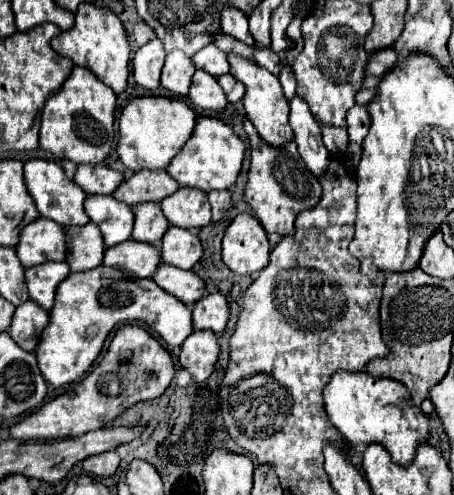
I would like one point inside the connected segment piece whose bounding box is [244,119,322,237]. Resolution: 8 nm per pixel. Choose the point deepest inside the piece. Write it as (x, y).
(279, 187)

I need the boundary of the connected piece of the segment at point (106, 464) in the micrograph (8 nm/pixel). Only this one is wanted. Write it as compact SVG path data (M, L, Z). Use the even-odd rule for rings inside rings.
M116 451L100 453L96 457L88 457L88 461L82 461L82 467L96 477L112 477L118 465L120 465L120 457Z

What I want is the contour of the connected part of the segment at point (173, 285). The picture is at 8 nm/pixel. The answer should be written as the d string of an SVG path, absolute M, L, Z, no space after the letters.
M160 265L152 279L168 293L172 293L176 299L184 301L184 305L192 307L198 299L206 295L204 281L194 271L184 271L172 265Z

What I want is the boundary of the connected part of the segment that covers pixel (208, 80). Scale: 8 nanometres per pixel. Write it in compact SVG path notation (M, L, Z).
M198 69L194 73L194 81L192 81L192 89L188 93L188 99L196 107L212 109L212 111L222 111L228 105L228 99L224 95L218 79L202 69Z

